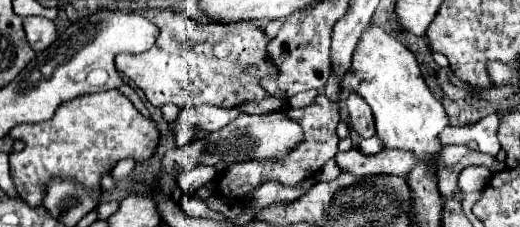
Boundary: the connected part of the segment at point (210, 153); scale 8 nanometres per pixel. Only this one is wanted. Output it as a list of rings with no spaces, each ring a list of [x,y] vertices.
[[[282,111],[276,113],[268,113],[268,115],[240,115],[236,117],[232,123],[228,123],[224,129],[214,131],[194,143],[190,143],[184,149],[170,149],[164,155],[164,171],[160,173],[160,185],[164,193],[172,193],[176,179],[174,179],[174,171],[178,169],[178,165],[216,165],[218,161],[224,161],[228,165],[232,163],[242,163],[248,159],[258,159],[258,161],[268,161],[268,159],[284,159],[284,155],[288,155],[288,151],[294,151],[294,147],[298,143],[302,143],[304,139],[304,131],[300,127],[300,123],[292,121],[288,115],[284,115]]]

